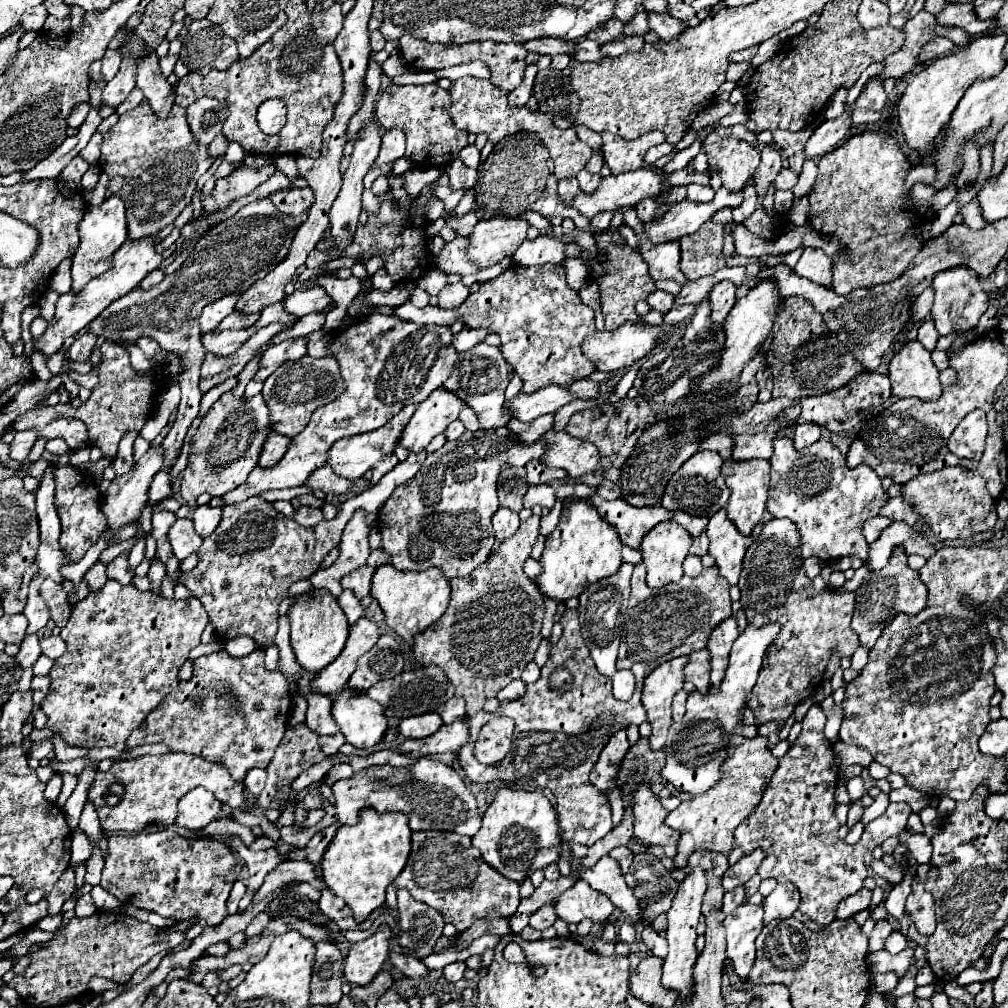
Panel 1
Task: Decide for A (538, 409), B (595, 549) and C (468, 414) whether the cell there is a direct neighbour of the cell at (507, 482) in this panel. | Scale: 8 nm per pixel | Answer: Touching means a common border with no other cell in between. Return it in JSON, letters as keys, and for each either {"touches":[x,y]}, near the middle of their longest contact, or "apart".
{"A":"apart","B":"apart","C":"apart"}

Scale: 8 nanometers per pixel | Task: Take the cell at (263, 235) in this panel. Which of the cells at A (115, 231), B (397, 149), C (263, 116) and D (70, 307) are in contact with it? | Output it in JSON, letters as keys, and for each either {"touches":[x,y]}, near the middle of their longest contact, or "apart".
{"A":"apart","B":"apart","C":"apart","D":{"touches":[110,303]}}

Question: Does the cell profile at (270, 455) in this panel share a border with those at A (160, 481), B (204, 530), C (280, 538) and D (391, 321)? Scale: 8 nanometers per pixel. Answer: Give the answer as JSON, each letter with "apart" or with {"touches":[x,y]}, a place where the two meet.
{"A":"apart","B":"apart","C":"apart","D":{"touches":[280,459]}}

